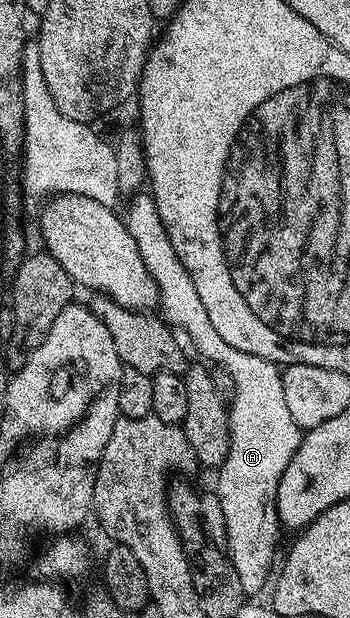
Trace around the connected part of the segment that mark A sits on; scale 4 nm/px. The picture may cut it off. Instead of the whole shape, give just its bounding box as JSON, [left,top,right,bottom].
[125,191,304,598]

